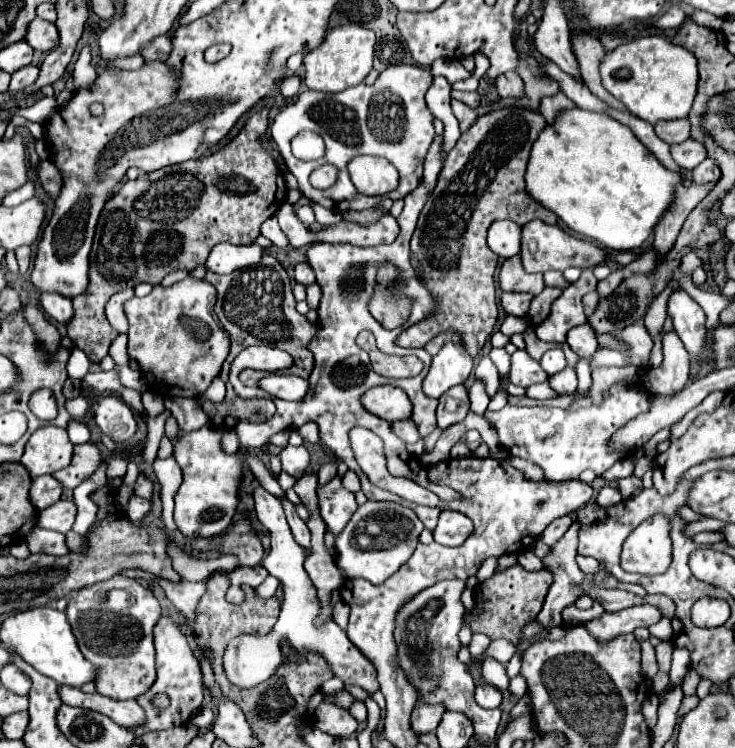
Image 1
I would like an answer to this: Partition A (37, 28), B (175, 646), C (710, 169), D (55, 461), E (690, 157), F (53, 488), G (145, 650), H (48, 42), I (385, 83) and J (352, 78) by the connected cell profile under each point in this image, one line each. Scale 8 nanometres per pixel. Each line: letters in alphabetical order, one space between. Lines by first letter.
A H
B
C
D
E
F
G
I
J

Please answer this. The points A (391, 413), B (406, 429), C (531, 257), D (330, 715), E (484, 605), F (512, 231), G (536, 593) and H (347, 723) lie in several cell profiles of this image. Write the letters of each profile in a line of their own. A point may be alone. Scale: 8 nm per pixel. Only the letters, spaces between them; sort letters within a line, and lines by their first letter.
A
B
C
D H
E G
F

